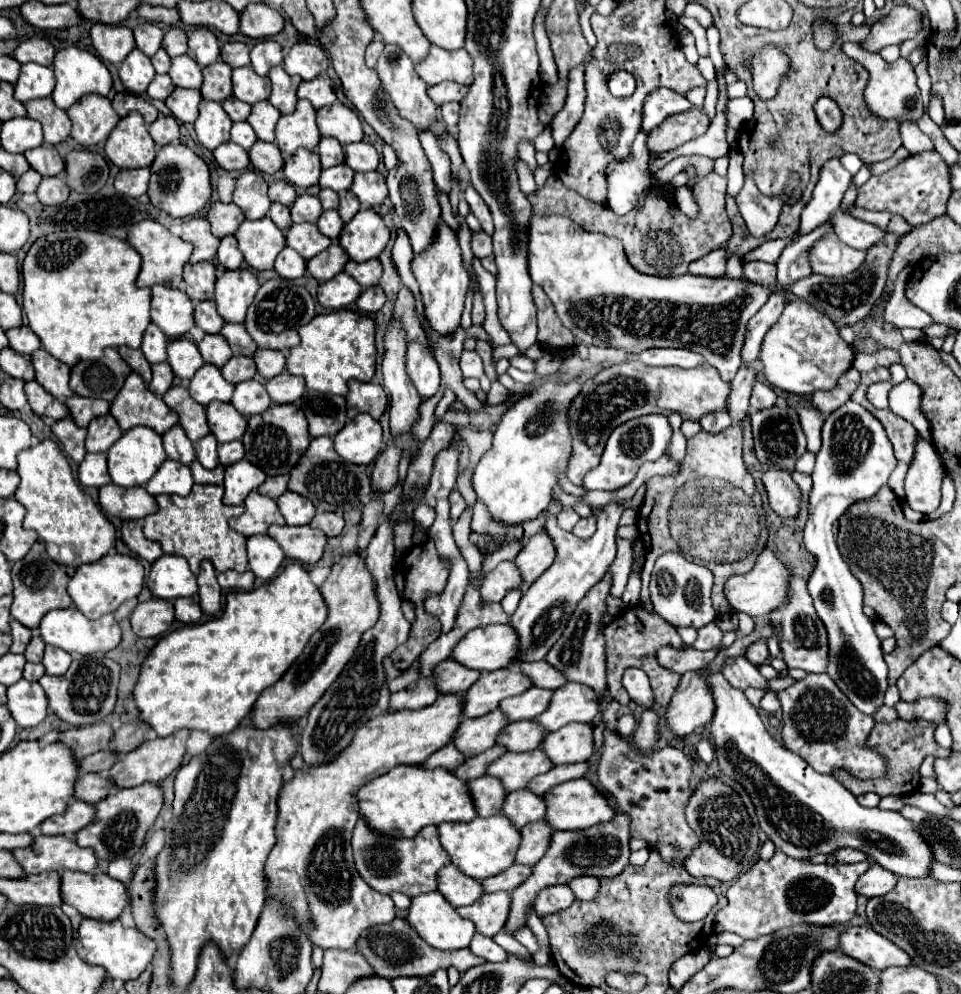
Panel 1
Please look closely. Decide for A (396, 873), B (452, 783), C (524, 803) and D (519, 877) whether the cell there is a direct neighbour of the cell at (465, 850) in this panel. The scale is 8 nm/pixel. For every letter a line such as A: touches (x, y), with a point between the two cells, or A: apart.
A: touches (443, 845)
B: touches (457, 821)
C: touches (511, 820)
D: touches (498, 872)

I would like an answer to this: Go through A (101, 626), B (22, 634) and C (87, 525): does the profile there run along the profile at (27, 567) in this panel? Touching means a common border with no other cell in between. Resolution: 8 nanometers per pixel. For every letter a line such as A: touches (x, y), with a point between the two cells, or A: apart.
A: touches (49, 611)
B: touches (22, 624)
C: touches (49, 555)

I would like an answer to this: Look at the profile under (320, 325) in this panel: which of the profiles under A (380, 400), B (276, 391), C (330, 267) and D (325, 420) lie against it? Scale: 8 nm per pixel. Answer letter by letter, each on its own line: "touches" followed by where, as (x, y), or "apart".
A: touches (354, 379)
B: touches (298, 375)
C: apart
D: touches (325, 393)

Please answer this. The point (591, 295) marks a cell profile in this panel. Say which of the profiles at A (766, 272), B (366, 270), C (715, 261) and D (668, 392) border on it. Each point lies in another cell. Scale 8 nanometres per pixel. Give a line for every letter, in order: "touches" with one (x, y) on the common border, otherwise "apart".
A: touches (758, 282)
B: apart
C: touches (705, 275)
D: touches (718, 371)

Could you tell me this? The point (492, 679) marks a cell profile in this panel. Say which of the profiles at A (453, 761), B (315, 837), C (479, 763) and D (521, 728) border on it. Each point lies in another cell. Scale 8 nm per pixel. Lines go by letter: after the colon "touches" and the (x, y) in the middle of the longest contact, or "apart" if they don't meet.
A: apart
B: touches (463, 705)
C: apart
D: apart

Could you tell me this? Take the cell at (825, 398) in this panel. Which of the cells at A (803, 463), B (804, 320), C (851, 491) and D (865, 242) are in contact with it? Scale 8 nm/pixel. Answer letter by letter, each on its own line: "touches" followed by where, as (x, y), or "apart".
A: apart
B: touches (837, 381)
C: touches (838, 408)
D: apart

